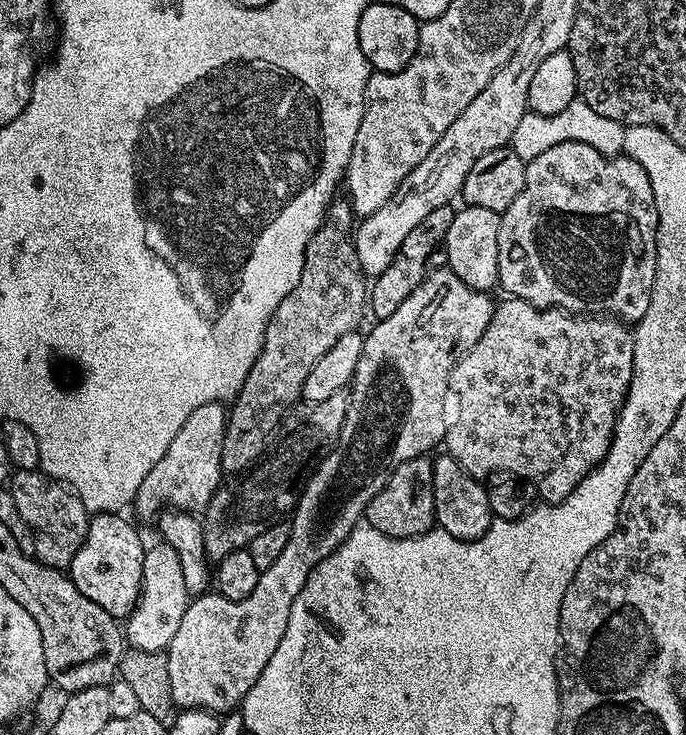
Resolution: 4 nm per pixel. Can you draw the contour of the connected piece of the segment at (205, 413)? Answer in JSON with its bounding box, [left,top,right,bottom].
[134,403,228,518]

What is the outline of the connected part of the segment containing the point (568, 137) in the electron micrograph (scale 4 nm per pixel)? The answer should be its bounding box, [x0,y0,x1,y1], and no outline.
[510,98,625,162]

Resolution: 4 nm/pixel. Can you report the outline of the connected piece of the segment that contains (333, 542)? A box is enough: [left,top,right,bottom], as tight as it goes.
[166,266,494,714]

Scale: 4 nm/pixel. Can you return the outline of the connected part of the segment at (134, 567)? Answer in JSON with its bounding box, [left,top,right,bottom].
[70,512,144,618]

